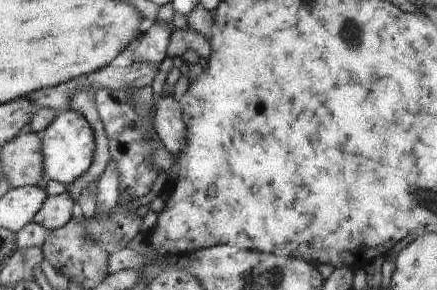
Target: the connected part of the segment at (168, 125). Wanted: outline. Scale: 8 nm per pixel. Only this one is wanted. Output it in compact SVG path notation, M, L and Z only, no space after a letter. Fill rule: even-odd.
M161 93L154 109L154 129L162 145L175 156L185 142L185 125L173 94Z

